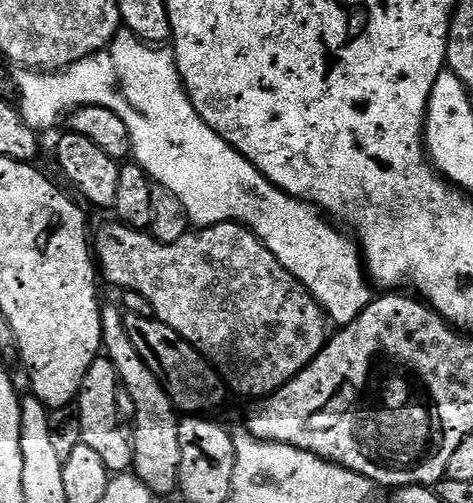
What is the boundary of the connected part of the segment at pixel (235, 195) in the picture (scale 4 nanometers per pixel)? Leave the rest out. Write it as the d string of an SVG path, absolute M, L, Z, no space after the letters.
M119 35L104 52L94 53L84 61L76 61L66 69L27 71L22 75L17 108L29 128L36 131L51 129L63 116L64 120L72 111L85 105L100 105L113 111L129 131L134 164L141 166L162 192L170 193L175 198L178 208L192 226L206 227L234 221L236 225L250 229L259 242L311 292L328 318L334 324L336 321L336 326L342 327L357 319L357 315L361 315L361 311L365 311L372 301L372 286L358 244L346 232L336 228L314 205L282 193L200 119L193 103L187 98L174 56L168 50L166 53L163 47L152 47L130 35Z

